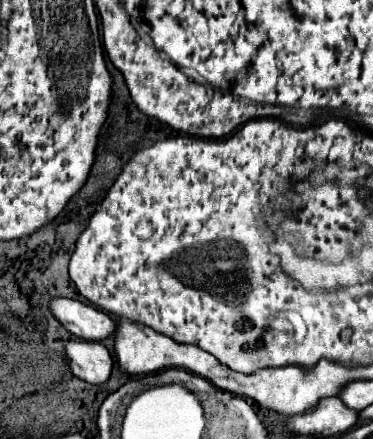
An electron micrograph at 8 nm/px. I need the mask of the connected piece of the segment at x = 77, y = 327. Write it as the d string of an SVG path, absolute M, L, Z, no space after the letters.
M52 298L48 308L52 310L54 318L74 336L82 340L104 340L112 336L114 332L114 320L102 312L96 310L90 304L82 304L72 298Z

